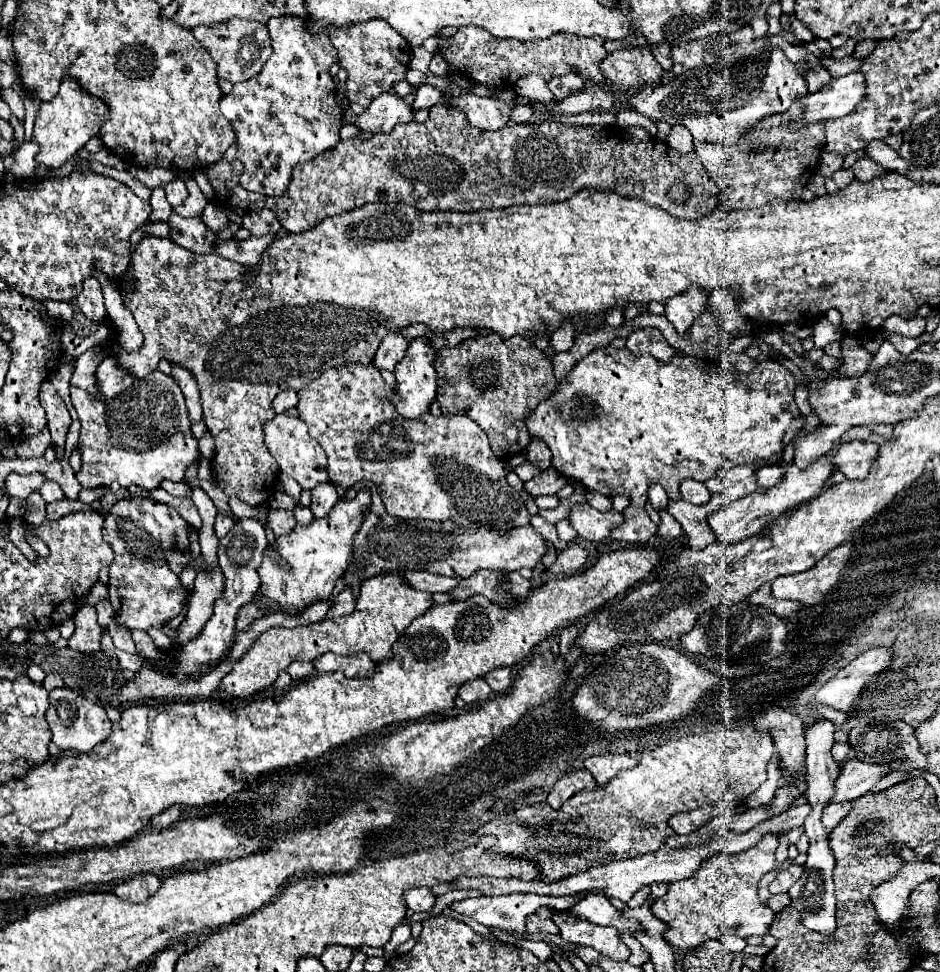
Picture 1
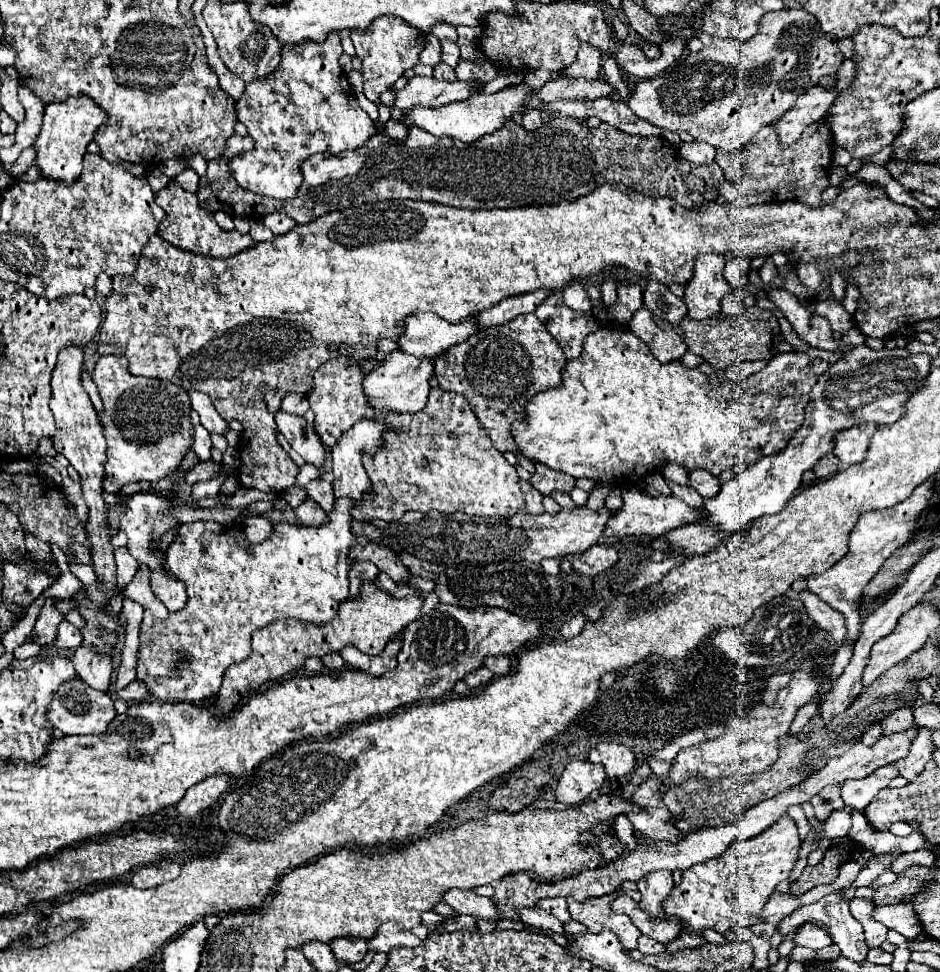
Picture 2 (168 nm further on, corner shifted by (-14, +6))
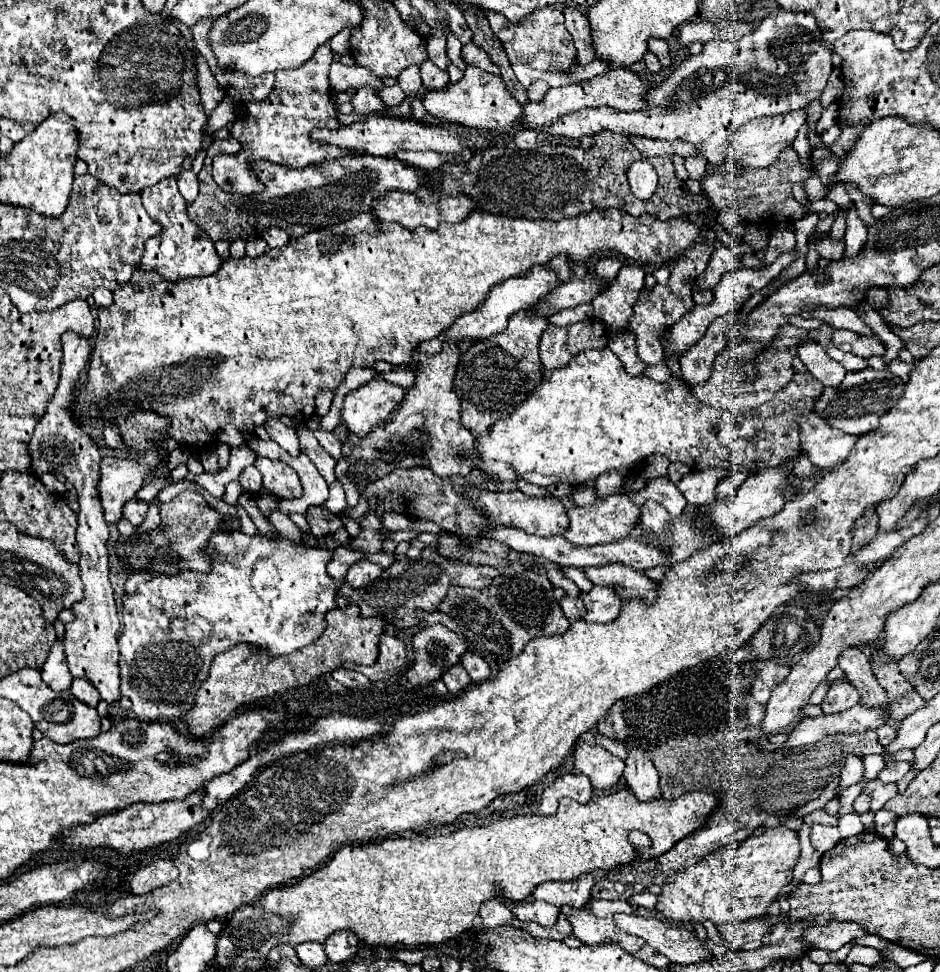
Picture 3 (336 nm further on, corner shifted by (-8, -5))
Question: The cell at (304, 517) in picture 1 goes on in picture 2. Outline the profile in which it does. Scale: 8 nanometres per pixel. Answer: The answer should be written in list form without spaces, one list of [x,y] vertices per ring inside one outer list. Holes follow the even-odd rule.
[[[314,479],[304,489],[306,489],[308,497],[318,501],[328,513],[330,513],[330,509],[334,509],[334,501],[336,499],[334,499],[334,487],[332,487],[332,483],[326,483],[322,479]]]

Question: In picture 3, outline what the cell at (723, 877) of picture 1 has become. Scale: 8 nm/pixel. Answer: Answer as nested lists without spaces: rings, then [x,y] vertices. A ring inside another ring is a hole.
[[[786,826],[776,828],[756,828],[748,840],[744,840],[736,848],[720,848],[708,856],[704,856],[696,866],[690,866],[678,874],[674,874],[664,886],[662,894],[658,896],[656,910],[668,920],[676,924],[704,924],[706,920],[714,922],[716,926],[728,924],[728,922],[744,922],[750,918],[758,918],[766,914],[766,908],[776,900],[778,892],[792,880],[792,870],[796,866],[796,860],[800,856],[800,842],[798,834]]]

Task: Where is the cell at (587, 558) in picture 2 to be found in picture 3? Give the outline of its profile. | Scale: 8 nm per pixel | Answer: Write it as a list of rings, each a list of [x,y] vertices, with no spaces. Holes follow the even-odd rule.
[[[608,564],[608,566],[588,566],[584,568],[586,578],[594,586],[614,586],[622,600],[630,598],[648,598],[648,602],[656,596],[654,588],[656,584],[642,576],[640,572],[624,566],[624,564]]]

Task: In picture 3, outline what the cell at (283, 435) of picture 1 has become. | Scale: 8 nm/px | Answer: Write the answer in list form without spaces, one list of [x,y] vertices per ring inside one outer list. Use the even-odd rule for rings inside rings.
[[[268,418],[264,422],[264,428],[270,434],[270,438],[278,446],[282,446],[290,456],[300,456],[300,444],[298,444],[298,436],[296,436],[296,430],[294,428],[286,426],[278,418]]]

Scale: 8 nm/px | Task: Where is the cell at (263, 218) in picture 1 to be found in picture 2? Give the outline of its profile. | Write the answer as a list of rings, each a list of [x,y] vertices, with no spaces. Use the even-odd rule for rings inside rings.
[[[268,213],[268,215],[262,219],[262,223],[264,223],[274,235],[284,235],[284,233],[288,233],[288,231],[296,225],[296,221],[290,219],[290,217],[286,217],[284,213]]]

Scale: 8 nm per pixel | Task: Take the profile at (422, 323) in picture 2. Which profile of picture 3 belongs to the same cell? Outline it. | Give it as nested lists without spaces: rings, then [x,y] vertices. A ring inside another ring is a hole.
[[[532,268],[526,276],[518,276],[518,278],[512,278],[512,280],[506,280],[502,284],[498,284],[496,288],[490,290],[488,298],[484,304],[480,304],[474,312],[468,312],[468,314],[462,314],[450,328],[448,332],[432,338],[432,340],[424,340],[418,344],[420,352],[428,352],[428,354],[436,354],[440,352],[440,346],[444,346],[442,340],[454,340],[454,342],[470,342],[470,340],[482,340],[482,338],[488,338],[492,336],[494,332],[502,332],[508,324],[508,318],[514,314],[514,312],[520,312],[520,310],[526,310],[530,308],[532,304],[536,304],[546,292],[550,292],[552,288],[558,286],[558,280],[554,276],[554,272],[550,268]]]

